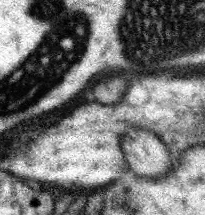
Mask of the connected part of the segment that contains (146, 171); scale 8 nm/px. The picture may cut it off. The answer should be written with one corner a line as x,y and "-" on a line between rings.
129,127
120,147
128,169
140,177
162,178
178,163
178,158
169,152
166,139
140,128

